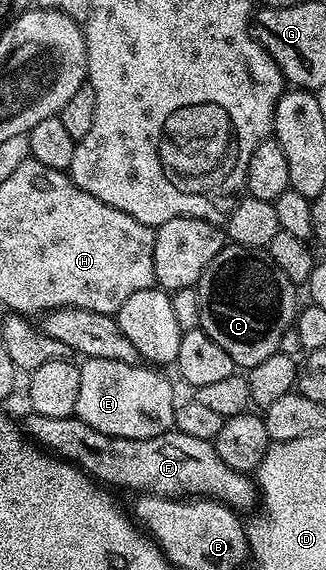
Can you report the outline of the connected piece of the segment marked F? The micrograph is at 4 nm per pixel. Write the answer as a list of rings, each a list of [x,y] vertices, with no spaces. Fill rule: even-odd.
[[[32,412],[31,417],[21,421],[21,428],[38,448],[54,455],[62,457],[64,461],[74,462],[83,472],[95,478],[104,486],[120,485],[123,489],[136,489],[139,495],[154,495],[157,497],[170,497],[172,499],[210,499],[220,501],[222,505],[228,505],[233,510],[256,508],[257,485],[248,474],[237,471],[217,455],[214,444],[205,438],[187,435],[178,431],[153,435],[149,439],[121,439],[113,435],[105,435],[89,423],[85,423],[77,416],[50,417]]]

